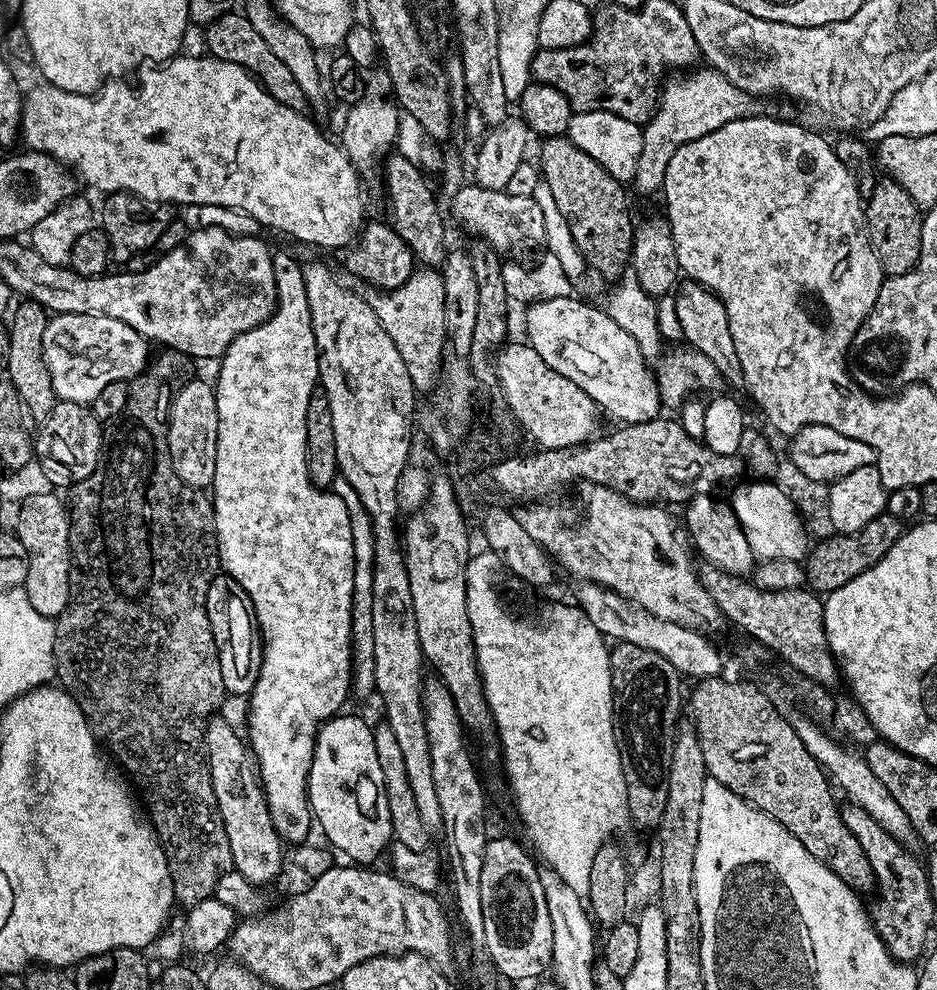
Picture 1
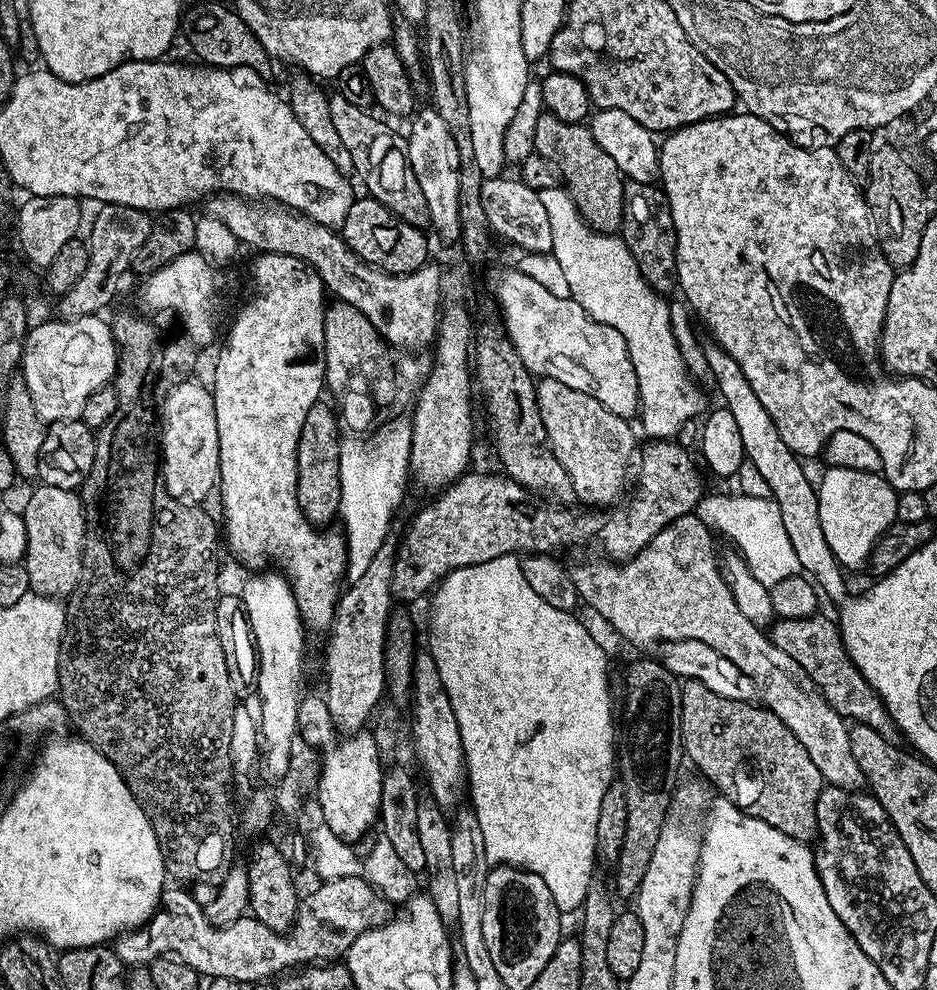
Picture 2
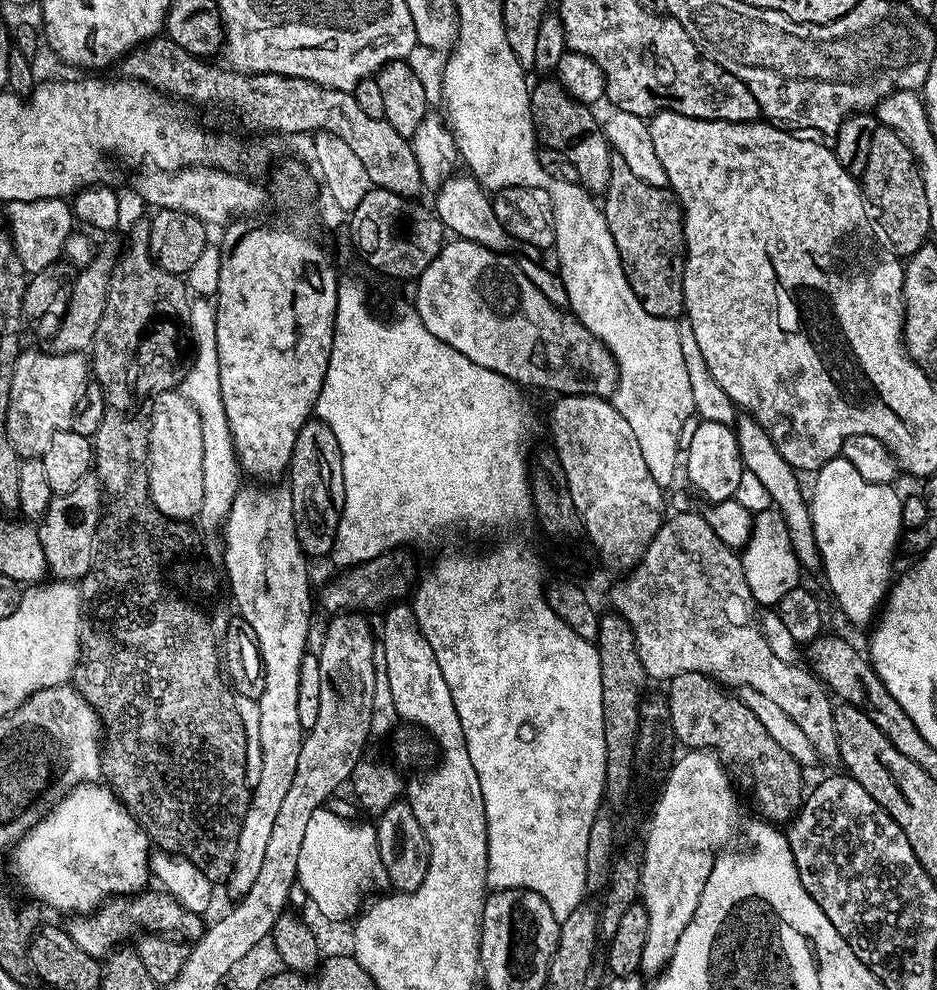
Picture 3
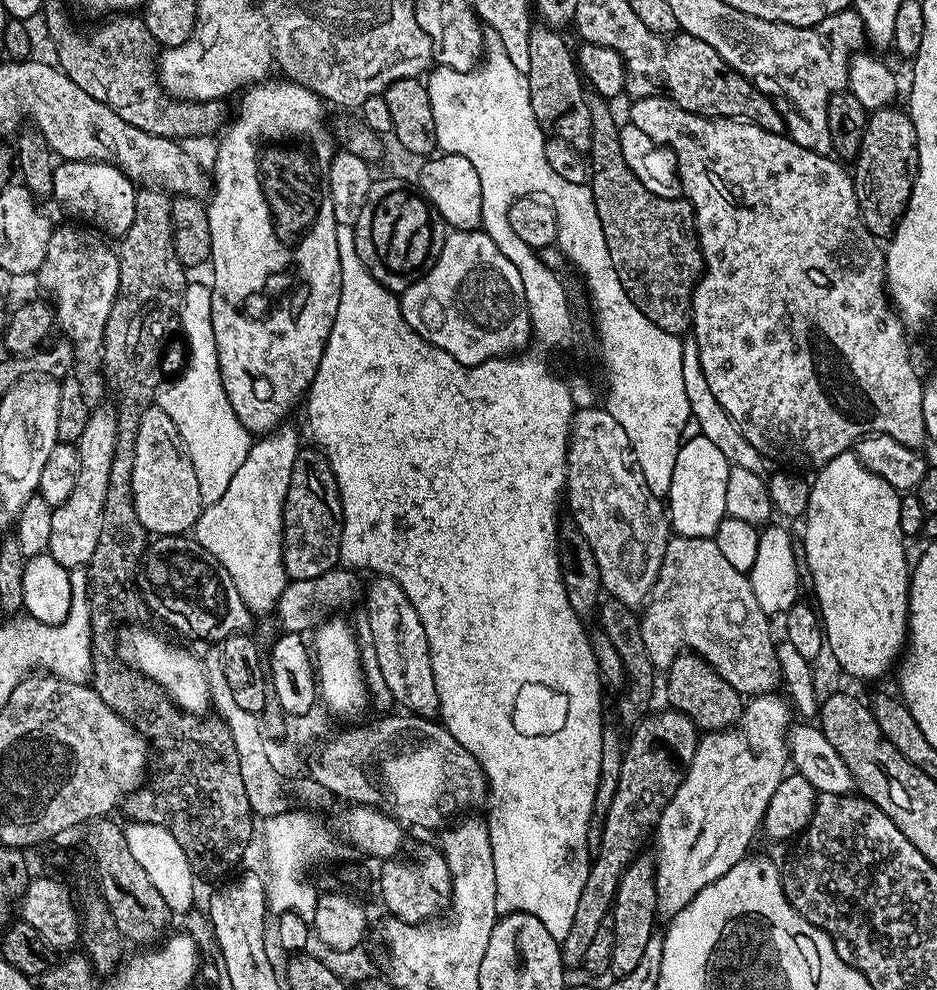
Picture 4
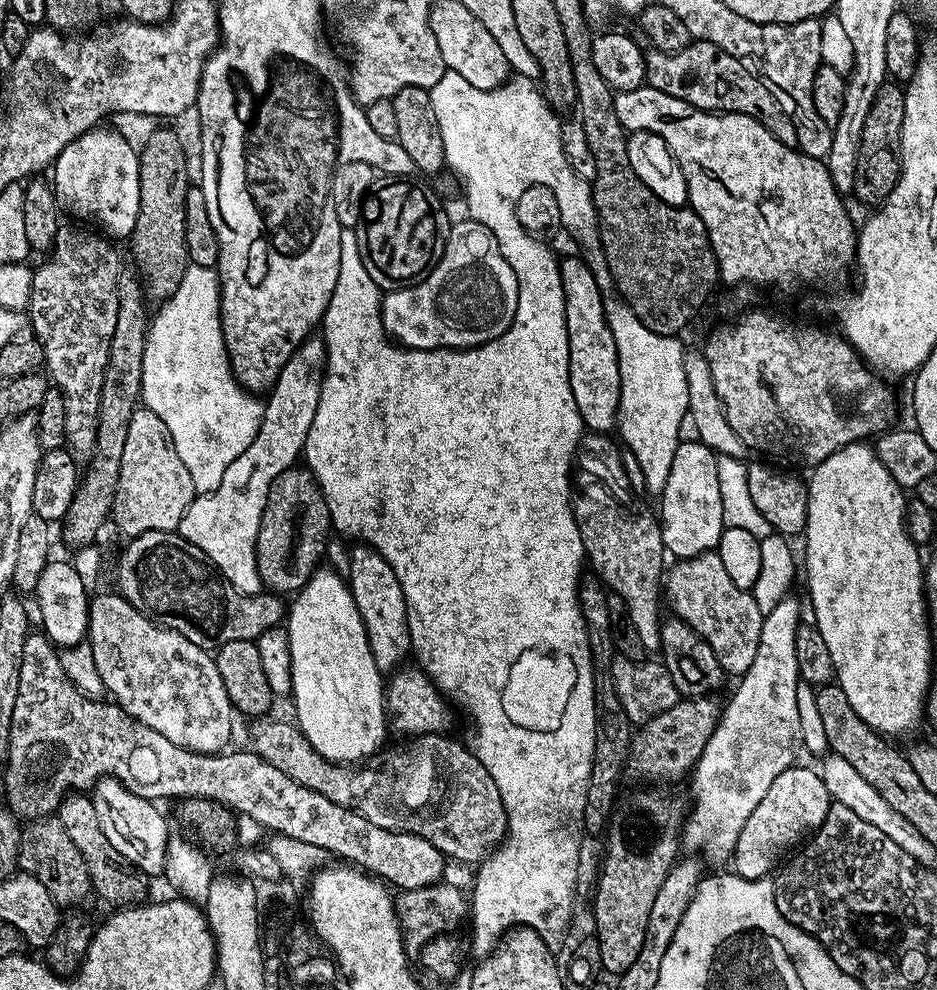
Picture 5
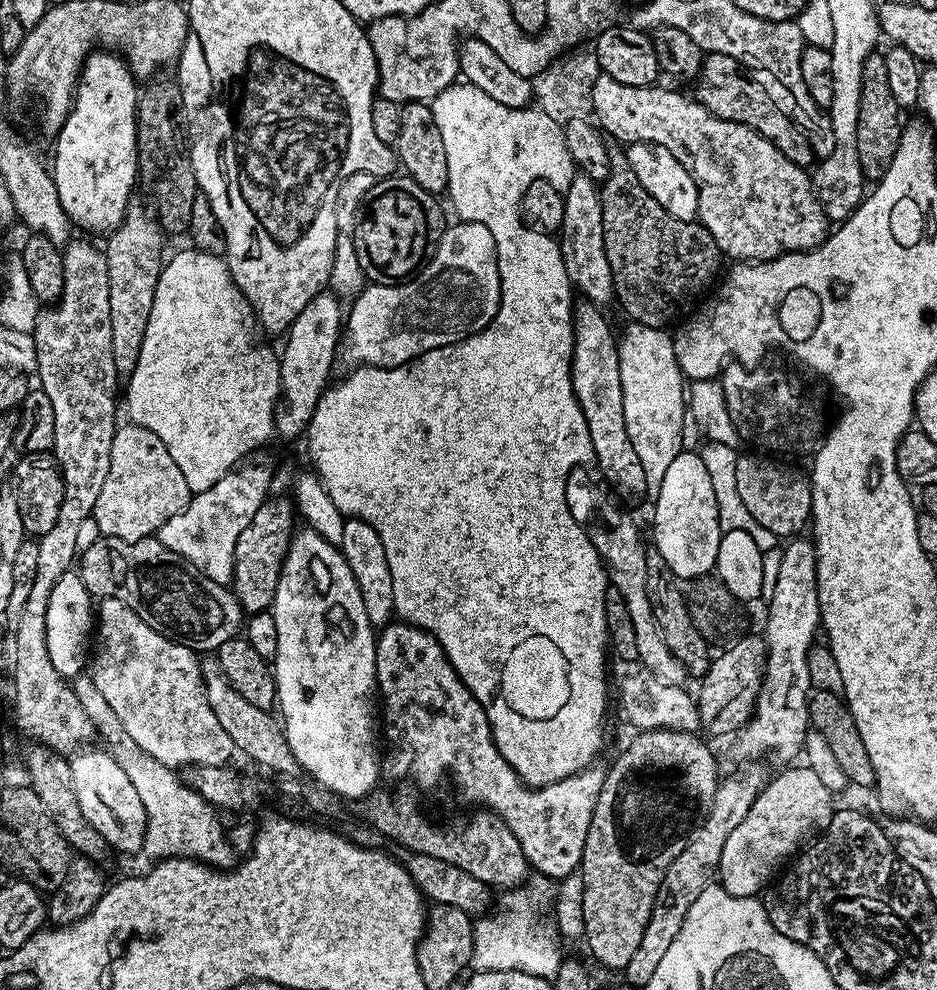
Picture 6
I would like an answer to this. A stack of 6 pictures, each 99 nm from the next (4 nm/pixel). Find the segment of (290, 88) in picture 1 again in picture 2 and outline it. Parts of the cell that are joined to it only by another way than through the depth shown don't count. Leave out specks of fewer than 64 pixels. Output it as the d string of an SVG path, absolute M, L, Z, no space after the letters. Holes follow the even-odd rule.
M208 4L196 17L185 15L182 20L182 36L188 39L192 52L201 65L210 68L230 68L233 70L251 70L264 74L270 65L268 51L254 38L254 34L242 22L235 10L224 4Z

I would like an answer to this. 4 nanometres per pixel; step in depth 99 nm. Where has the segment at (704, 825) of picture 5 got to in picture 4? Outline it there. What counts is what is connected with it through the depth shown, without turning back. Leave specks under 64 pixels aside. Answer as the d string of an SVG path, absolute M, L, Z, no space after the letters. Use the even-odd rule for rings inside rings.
M761 694L751 697L740 713L740 719L730 728L700 736L694 758L684 781L678 786L674 798L662 810L654 829L654 863L656 865L656 906L661 917L677 916L706 886L710 886L730 866L749 855L756 832L761 831L764 811L774 798L774 790L783 782L790 768L787 736L790 727L790 704L783 695Z

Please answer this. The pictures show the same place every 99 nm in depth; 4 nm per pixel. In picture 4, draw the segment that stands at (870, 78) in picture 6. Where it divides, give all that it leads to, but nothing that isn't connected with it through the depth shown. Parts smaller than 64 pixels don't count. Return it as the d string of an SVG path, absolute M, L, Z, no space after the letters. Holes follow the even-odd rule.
M900 106L877 108L866 122L862 146L851 169L852 184L860 203L860 216L873 234L891 233L900 220L916 185L916 135L914 122Z

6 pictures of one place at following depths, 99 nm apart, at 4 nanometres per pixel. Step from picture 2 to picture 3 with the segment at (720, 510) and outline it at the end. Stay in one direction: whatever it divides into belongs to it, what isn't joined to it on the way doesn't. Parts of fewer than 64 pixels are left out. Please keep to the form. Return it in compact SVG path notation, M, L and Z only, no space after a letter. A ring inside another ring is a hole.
M780 511L755 513L752 533L747 546L742 549L740 564L744 568L753 599L760 606L779 604L782 598L786 598L786 594L790 594L790 590L794 590L801 583L802 569L794 550L791 549L790 534Z

